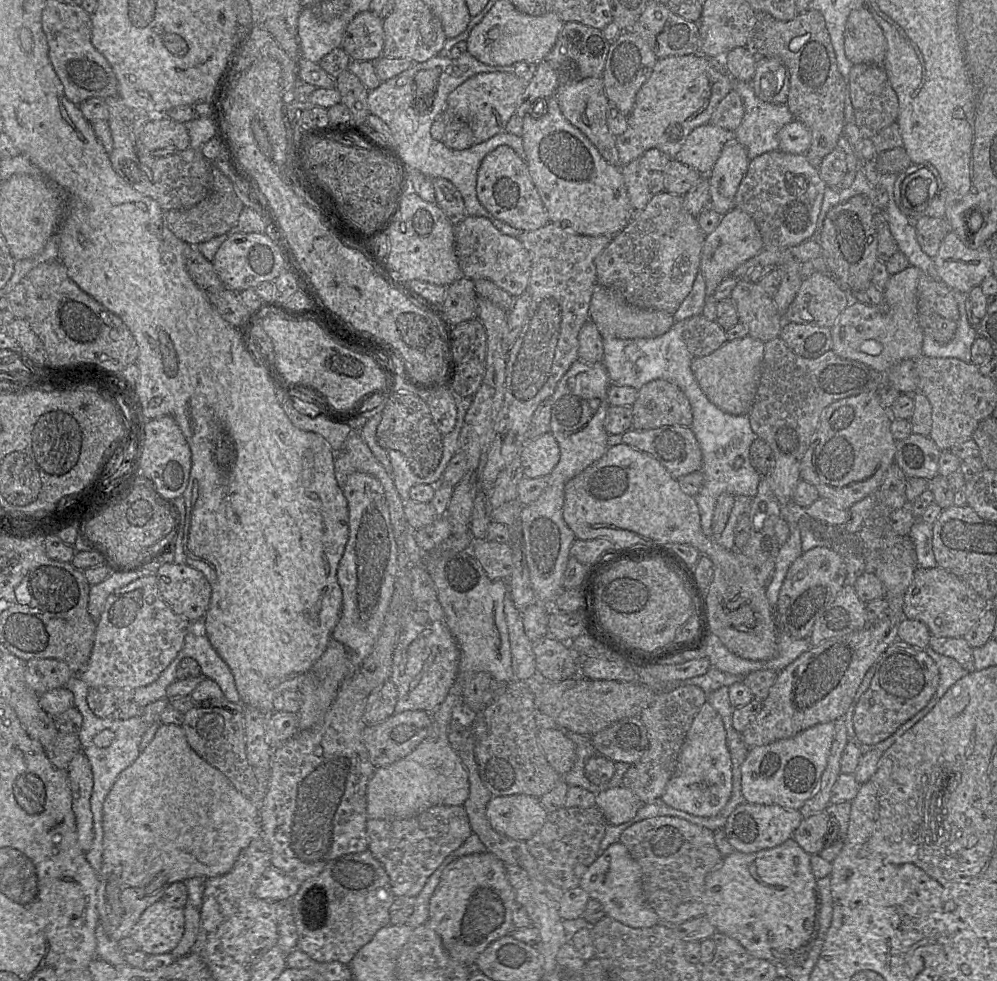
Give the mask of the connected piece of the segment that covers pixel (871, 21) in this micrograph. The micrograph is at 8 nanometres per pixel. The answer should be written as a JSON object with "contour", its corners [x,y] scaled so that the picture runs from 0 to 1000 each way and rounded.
{"contour":[[[871,6],[854,11],[847,32],[847,51],[856,65],[888,68],[890,42]]]}

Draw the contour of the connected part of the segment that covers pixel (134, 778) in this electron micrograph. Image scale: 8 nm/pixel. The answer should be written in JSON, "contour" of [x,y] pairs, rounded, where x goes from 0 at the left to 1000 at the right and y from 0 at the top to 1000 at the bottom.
{"contour":[[[160,738],[153,754],[140,767],[137,774],[124,784],[108,806],[99,827],[99,843],[101,848],[101,864],[99,871],[99,887],[96,906],[96,931],[98,942],[102,944],[109,957],[118,960],[129,954],[142,930],[150,923],[160,917],[164,908],[175,899],[186,898],[195,894],[205,896],[218,894],[229,890],[237,879],[241,869],[253,856],[262,852],[260,826],[238,807],[232,799],[219,787],[197,772],[185,751],[182,740]]]}

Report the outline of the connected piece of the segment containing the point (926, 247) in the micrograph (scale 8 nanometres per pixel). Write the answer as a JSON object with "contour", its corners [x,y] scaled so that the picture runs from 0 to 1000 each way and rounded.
{"contour":[[[927,220],[920,223],[918,233],[925,255],[937,263],[947,242],[953,235],[953,229],[947,221]]]}

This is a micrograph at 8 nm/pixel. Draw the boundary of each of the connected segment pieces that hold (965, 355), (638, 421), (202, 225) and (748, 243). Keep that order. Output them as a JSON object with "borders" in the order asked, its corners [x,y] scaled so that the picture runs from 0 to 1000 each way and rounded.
{"borders":[[[[957,297],[961,309],[962,327],[956,346],[950,351],[942,351],[933,343],[927,341],[925,360],[931,364],[961,365],[968,370],[975,370],[974,354],[979,347],[981,336],[975,333],[970,324],[969,301]]],[[[665,386],[654,387],[640,398],[639,407],[633,414],[637,438],[652,438],[669,433],[692,435],[695,430],[695,421],[692,409],[688,402],[676,390]]],[[[213,168],[212,194],[209,199],[192,212],[164,215],[164,227],[179,244],[191,250],[199,250],[235,235],[244,212],[232,185]]],[[[735,211],[724,222],[720,230],[707,241],[702,260],[701,277],[705,280],[708,296],[704,321],[712,326],[718,326],[718,310],[715,300],[719,292],[747,266],[759,260],[766,253],[761,233],[752,219],[739,211]]]]}

